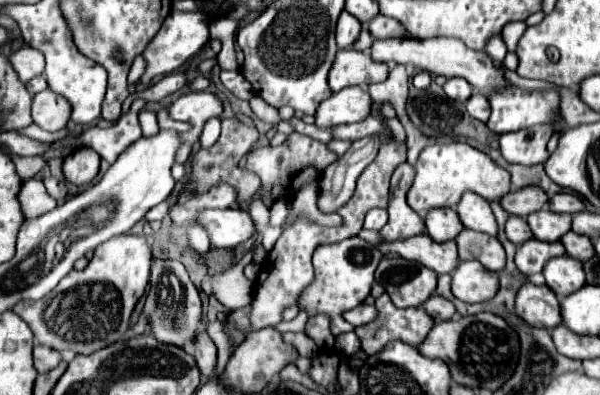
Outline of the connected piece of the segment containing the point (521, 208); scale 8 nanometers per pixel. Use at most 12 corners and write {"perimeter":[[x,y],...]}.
{"perimeter":[[540,187],[506,193],[498,203],[510,215],[528,217],[548,195]]}

